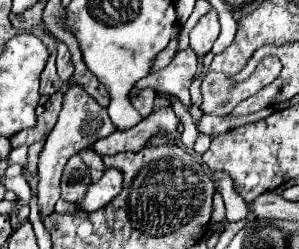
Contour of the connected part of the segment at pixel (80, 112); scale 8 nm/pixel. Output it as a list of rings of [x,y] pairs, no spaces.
[[[71,83],[71,87],[65,91],[63,99],[63,109],[59,115],[59,121],[51,135],[47,137],[43,151],[39,153],[39,183],[37,183],[37,193],[39,193],[39,205],[41,205],[41,217],[47,217],[53,213],[53,207],[59,199],[59,183],[61,183],[61,173],[69,157],[73,157],[77,151],[83,147],[91,147],[97,139],[107,137],[109,133],[115,131],[113,121],[107,115],[107,109],[95,103],[87,91],[79,83]]]

